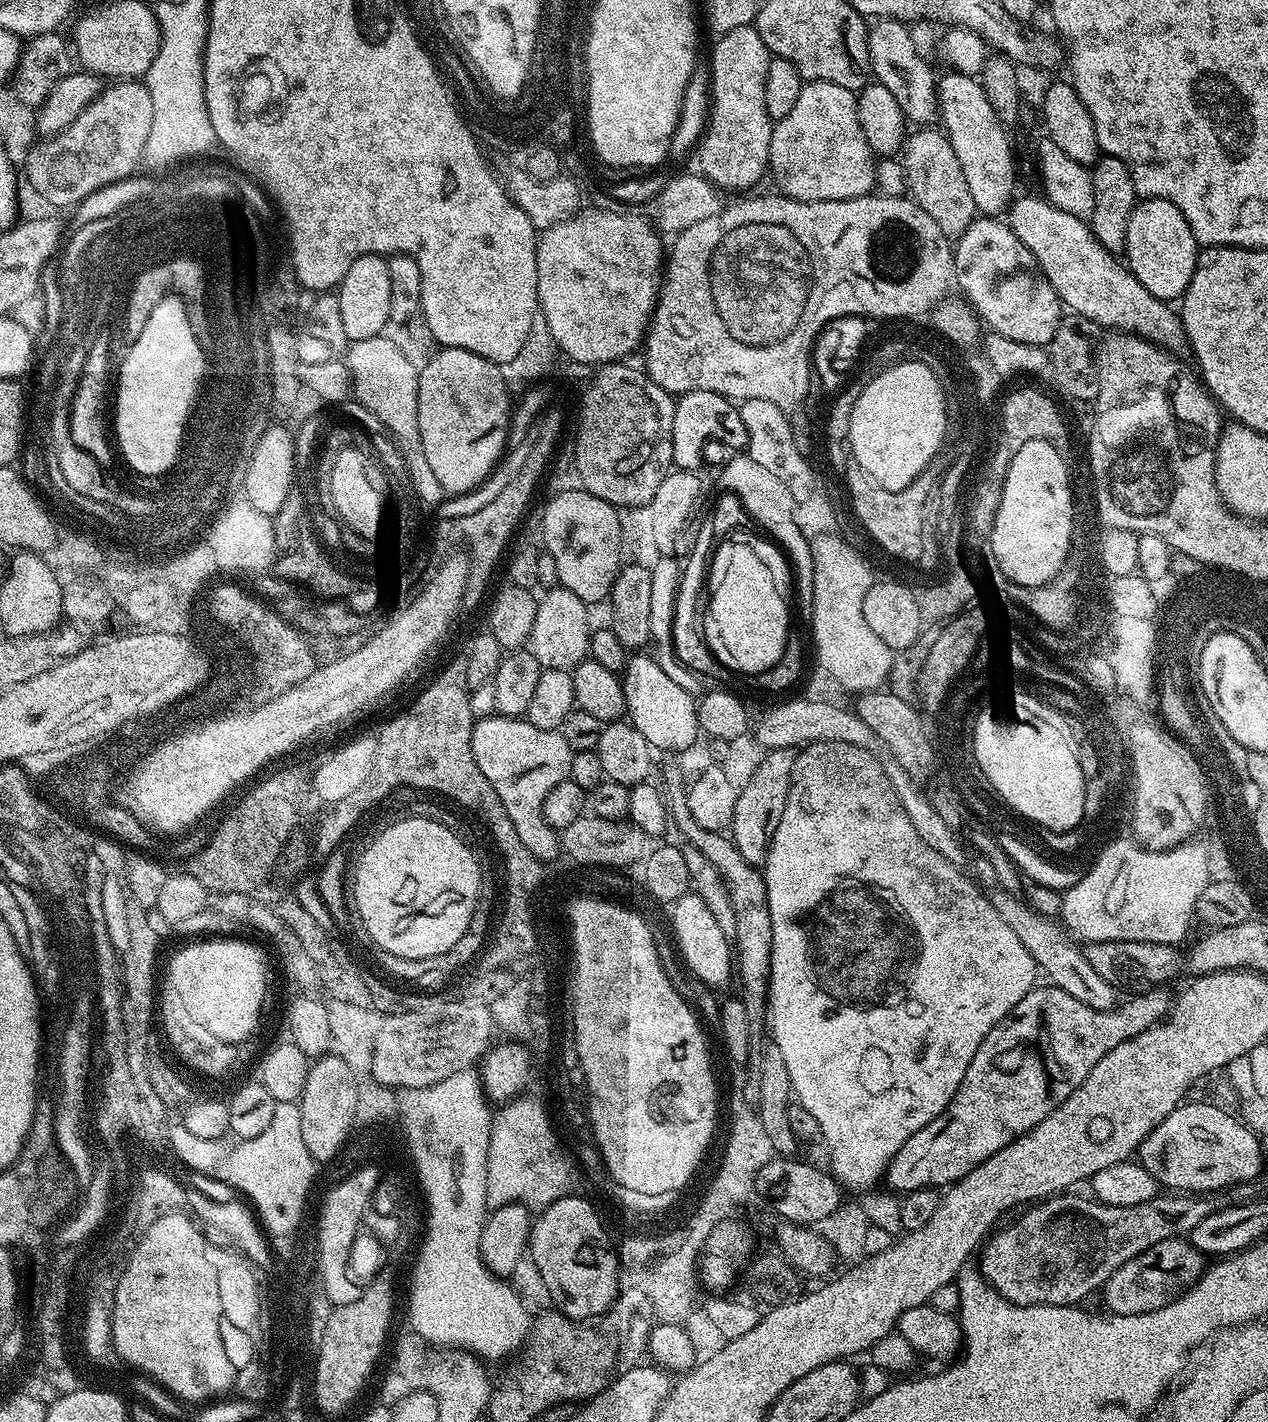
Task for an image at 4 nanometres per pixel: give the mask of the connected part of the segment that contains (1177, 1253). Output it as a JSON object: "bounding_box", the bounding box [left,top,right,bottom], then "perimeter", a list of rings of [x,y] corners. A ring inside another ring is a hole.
{"bounding_box":[1102,1236,1206,1316],"perimeter":[[[1179,1236],[1166,1238],[1166,1242],[1158,1242],[1158,1246],[1142,1250],[1142,1254],[1130,1258],[1130,1262],[1118,1266],[1118,1270],[1110,1274],[1102,1289],[1103,1307],[1117,1316],[1146,1314],[1150,1310],[1158,1310],[1177,1300],[1187,1288],[1193,1288],[1199,1282],[1205,1267],[1206,1257],[1195,1248],[1191,1239]]]}

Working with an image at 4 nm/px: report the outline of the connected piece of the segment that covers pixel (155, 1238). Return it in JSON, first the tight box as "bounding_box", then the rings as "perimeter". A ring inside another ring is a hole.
{"bounding_box":[112,1211,248,1402],"perimeter":[[[171,1211],[165,1213],[164,1216],[156,1216],[155,1219],[147,1225],[149,1227],[144,1232],[144,1237],[135,1241],[135,1246],[139,1249],[136,1257],[133,1257],[131,1268],[127,1268],[122,1274],[121,1281],[118,1282],[117,1294],[113,1302],[112,1312],[112,1342],[119,1359],[126,1365],[133,1364],[140,1372],[145,1372],[145,1377],[151,1378],[155,1383],[163,1386],[173,1396],[184,1400],[200,1400],[198,1402],[208,1402],[213,1398],[220,1398],[225,1395],[223,1386],[228,1384],[232,1377],[232,1367],[228,1364],[228,1358],[224,1354],[224,1350],[220,1344],[220,1292],[224,1292],[224,1284],[220,1284],[220,1280],[224,1280],[224,1276],[232,1276],[232,1272],[236,1272],[236,1276],[248,1276],[248,1272],[244,1272],[244,1268],[240,1268],[240,1264],[236,1264],[236,1260],[232,1260],[232,1250],[227,1247],[219,1248],[216,1244],[211,1244],[206,1237],[203,1236],[201,1225],[197,1223],[191,1215],[183,1216],[183,1211]]]}

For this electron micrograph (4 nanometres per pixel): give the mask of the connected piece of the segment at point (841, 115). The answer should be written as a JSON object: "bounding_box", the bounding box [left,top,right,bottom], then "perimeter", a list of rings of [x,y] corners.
{"bounding_box":[768,80,877,202],"perimeter":[[[809,80],[794,110],[775,121],[768,166],[783,195],[802,202],[853,200],[877,187],[877,161],[858,122],[856,98],[857,93],[834,86],[834,82]]]}

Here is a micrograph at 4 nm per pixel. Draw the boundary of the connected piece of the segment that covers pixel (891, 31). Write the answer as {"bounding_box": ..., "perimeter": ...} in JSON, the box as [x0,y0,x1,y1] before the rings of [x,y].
{"bounding_box":[868,18,939,126],"perimeter":[[[887,18],[877,19],[869,27],[868,49],[872,73],[875,81],[886,86],[897,99],[899,109],[909,123],[928,126],[939,115],[938,84],[907,28],[903,21]]]}

